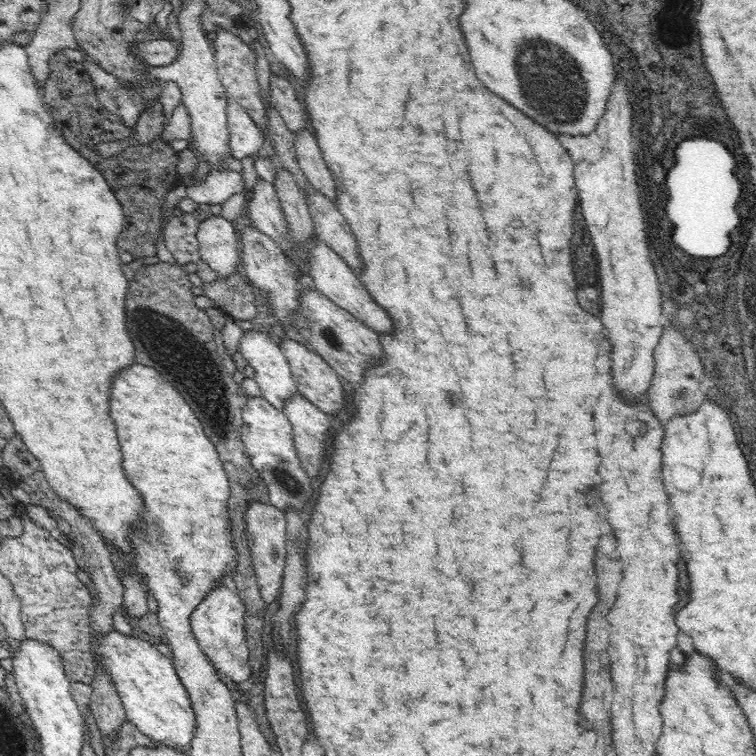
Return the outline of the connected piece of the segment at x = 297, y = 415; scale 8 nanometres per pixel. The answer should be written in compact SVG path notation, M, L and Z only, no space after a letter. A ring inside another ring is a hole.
M298 392L284 404L283 413L293 426L293 442L308 477L322 468L326 436L332 419Z

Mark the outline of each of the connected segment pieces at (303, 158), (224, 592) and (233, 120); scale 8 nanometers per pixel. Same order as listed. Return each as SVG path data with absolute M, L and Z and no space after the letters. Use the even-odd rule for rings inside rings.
M308 129L294 132L294 150L302 174L308 179L313 189L336 203L336 182L327 164L320 154L314 134Z
M224 584L216 586L204 597L204 600L192 613L192 630L200 642L200 648L212 662L217 672L226 674L234 682L249 682L251 663L249 662L249 644L245 631L245 612L247 606L242 598Z
M236 100L227 101L228 147L234 159L240 161L245 156L255 154L263 147L264 138L259 126Z

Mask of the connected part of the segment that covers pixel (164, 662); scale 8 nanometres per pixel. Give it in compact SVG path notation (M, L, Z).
M113 626L108 632L92 631L90 638L94 662L104 669L114 685L128 720L160 745L188 752L195 734L196 716L172 659L160 652L157 645L132 634L121 633Z

